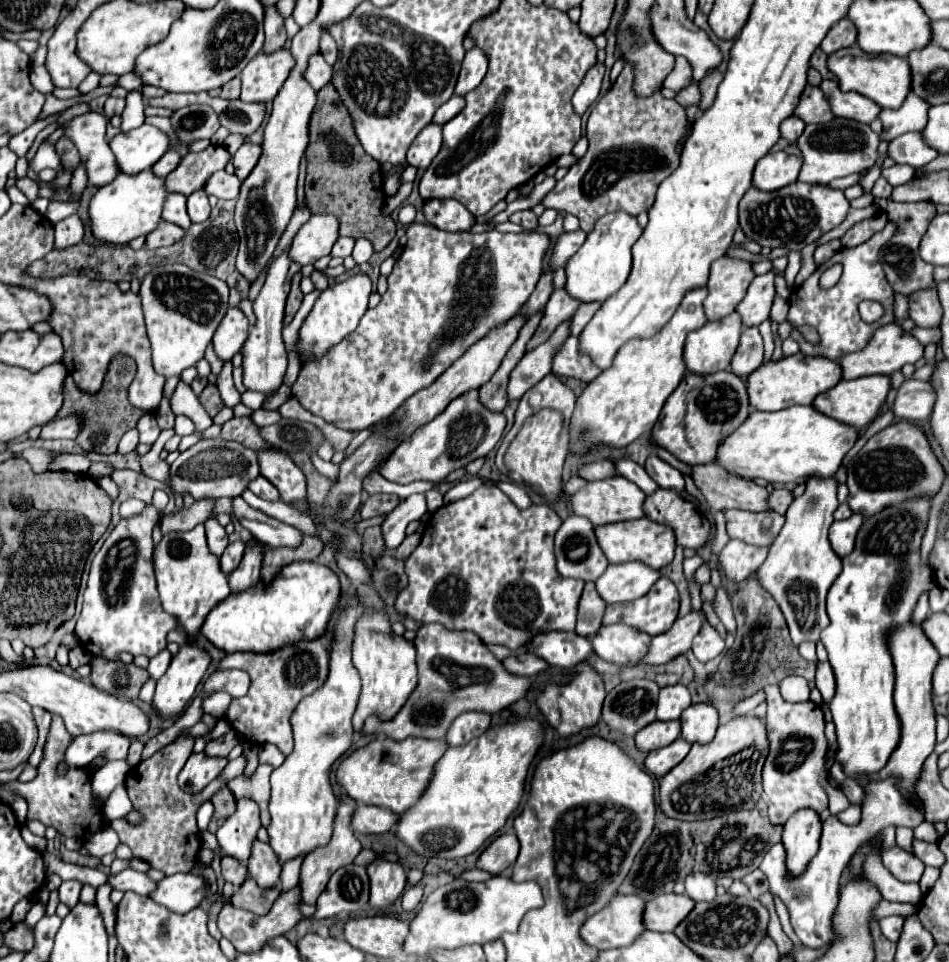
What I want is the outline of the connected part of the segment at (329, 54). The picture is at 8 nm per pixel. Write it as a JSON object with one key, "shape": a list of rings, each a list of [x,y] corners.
{"shape":[[[323,34],[321,36],[321,54],[323,54],[323,58],[333,66],[335,64],[335,60],[337,60],[337,44],[335,44],[335,40],[329,36],[329,34]]]}

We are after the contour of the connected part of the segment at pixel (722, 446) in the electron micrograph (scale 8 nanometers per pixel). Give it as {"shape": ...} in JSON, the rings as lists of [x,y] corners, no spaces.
{"shape":[[[795,406],[779,412],[759,412],[753,410],[747,420],[729,436],[725,436],[719,442],[719,452],[715,462],[725,468],[727,474],[745,478],[745,480],[757,480],[763,478],[769,484],[801,484],[811,476],[827,478],[837,472],[843,456],[851,450],[851,446],[857,440],[857,428],[841,424],[829,416],[823,416],[821,412],[813,410],[813,406]]]}

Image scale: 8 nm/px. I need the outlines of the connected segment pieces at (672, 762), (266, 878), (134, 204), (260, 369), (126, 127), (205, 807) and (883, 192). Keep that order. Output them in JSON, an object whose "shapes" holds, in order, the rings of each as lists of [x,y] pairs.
{"shapes":[[[[677,738],[673,744],[649,752],[649,756],[647,756],[647,760],[645,760],[645,768],[647,768],[653,776],[661,778],[661,776],[665,776],[671,768],[675,768],[675,766],[689,754],[689,750],[691,750],[691,744],[689,744],[687,740],[683,740],[683,738]]],[[[255,842],[251,860],[249,860],[249,876],[261,886],[261,888],[275,888],[279,886],[279,874],[281,874],[281,862],[279,856],[275,856],[273,848],[265,842]]],[[[143,170],[133,176],[119,174],[113,182],[101,186],[91,200],[89,216],[95,238],[111,244],[127,244],[137,236],[147,236],[157,228],[161,220],[167,194],[169,192],[165,188],[165,178],[155,176],[153,170]]],[[[289,248],[283,250],[281,256],[277,256],[273,260],[273,264],[267,270],[267,280],[257,296],[257,300],[253,302],[253,312],[257,316],[257,324],[251,328],[249,338],[243,346],[243,384],[249,390],[259,390],[265,392],[267,396],[275,394],[277,388],[283,384],[283,376],[287,370],[287,352],[285,352],[285,344],[281,338],[281,330],[283,330],[283,310],[285,310],[285,300],[291,288],[291,280],[293,276],[301,270],[299,264],[293,264],[293,260],[289,260]]],[[[133,90],[127,94],[127,106],[121,114],[121,132],[129,132],[133,128],[139,128],[145,122],[145,104],[143,104],[143,96],[141,92]]],[[[204,802],[197,810],[196,819],[197,826],[199,826],[199,832],[207,830],[207,824],[209,824],[213,816],[213,804],[211,802]]],[[[879,178],[877,182],[875,182],[875,186],[873,186],[873,198],[889,198],[891,196],[891,190],[893,190],[893,186],[891,184],[887,184],[887,180],[883,180],[883,178]]]]}

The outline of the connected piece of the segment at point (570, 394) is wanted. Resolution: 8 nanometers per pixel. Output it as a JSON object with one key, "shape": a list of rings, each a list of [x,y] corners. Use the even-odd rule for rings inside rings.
{"shape":[[[553,372],[547,374],[539,384],[535,384],[535,388],[525,392],[515,414],[515,424],[503,438],[503,444],[497,452],[495,464],[499,472],[507,474],[515,482],[521,480],[533,486],[547,500],[555,500],[561,494],[561,470],[569,450],[569,426],[575,400],[577,400],[575,392],[569,386],[565,386],[561,378],[555,376]],[[513,442],[515,442],[515,462],[513,462],[513,452],[511,452],[511,462],[507,462],[509,450],[513,450]]]}

